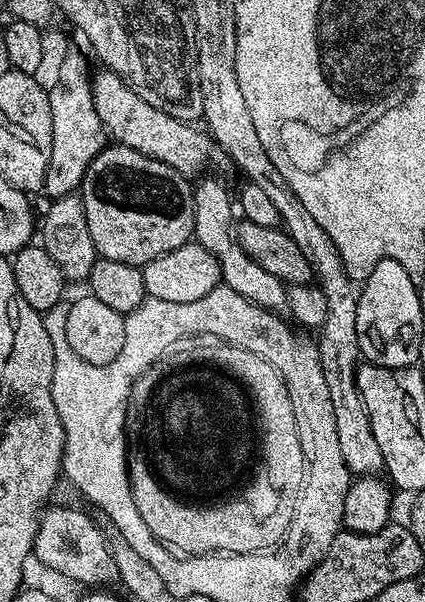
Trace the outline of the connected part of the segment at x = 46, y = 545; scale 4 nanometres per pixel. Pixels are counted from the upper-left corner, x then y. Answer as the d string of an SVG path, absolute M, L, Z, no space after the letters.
M47 507L43 511L38 521L38 533L34 539L33 559L39 560L46 568L51 568L54 572L59 572L62 576L67 576L70 580L79 580L82 586L106 586L109 580L118 580L116 562L112 558L108 547L108 540L102 537L102 532L85 516L82 512L77 512L74 508L53 508Z

